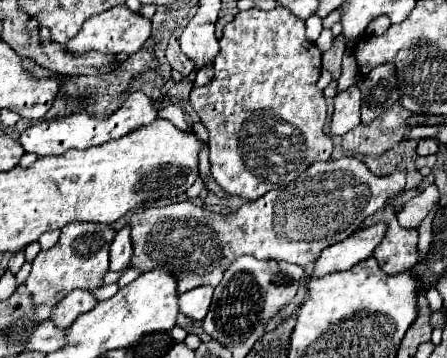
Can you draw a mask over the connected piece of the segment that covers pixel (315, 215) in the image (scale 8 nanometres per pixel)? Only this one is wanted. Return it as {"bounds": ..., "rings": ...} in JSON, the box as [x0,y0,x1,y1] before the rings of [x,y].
{"bounds":[125,157,405,293],"rings":[[[341,157],[337,161],[323,161],[311,165],[303,177],[291,181],[287,187],[269,191],[267,195],[249,201],[239,207],[235,213],[215,213],[207,211],[203,207],[193,205],[191,201],[183,203],[173,203],[167,207],[147,207],[139,209],[131,215],[129,223],[125,227],[131,229],[131,243],[133,243],[133,257],[131,257],[131,267],[139,271],[151,271],[155,267],[169,271],[175,281],[177,281],[177,293],[191,291],[201,285],[217,287],[219,281],[223,279],[223,273],[227,267],[243,255],[253,255],[257,259],[275,259],[275,261],[287,261],[295,265],[309,265],[319,251],[329,247],[329,243],[343,241],[347,239],[359,223],[375,213],[383,203],[389,199],[389,195],[403,191],[405,189],[405,173],[395,171],[387,177],[377,177],[373,175],[363,161],[355,157]]]}

